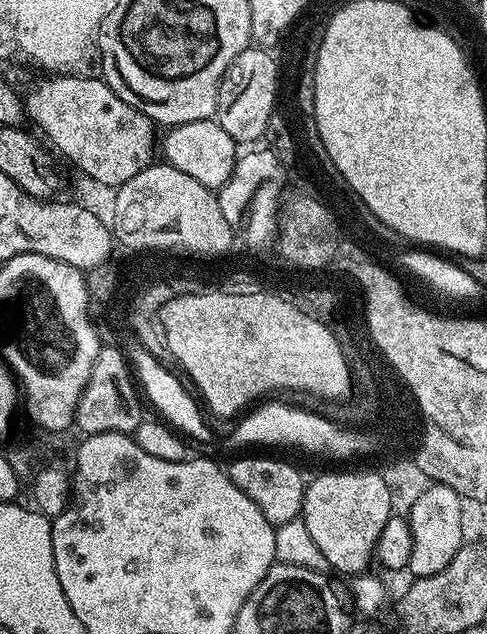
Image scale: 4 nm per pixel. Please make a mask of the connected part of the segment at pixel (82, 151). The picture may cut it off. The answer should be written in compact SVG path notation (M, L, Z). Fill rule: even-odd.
M44 77L46 78L41 80L40 86L34 87L29 92L28 98L26 94L23 99L24 113L27 121L29 123L32 121L37 126L35 129L51 143L57 155L65 154L86 177L93 178L98 185L109 186L109 188L126 184L126 180L130 180L130 176L138 176L138 172L142 172L148 166L153 165L152 149L155 146L157 149L158 146L158 134L156 138L157 123L151 122L146 115L138 112L138 108L126 104L126 100L119 98L104 83L103 77Z

